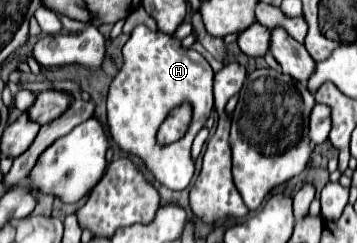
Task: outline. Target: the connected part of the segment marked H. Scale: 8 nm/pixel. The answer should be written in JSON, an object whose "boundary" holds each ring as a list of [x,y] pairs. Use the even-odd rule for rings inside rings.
{"boundary":[[[138,25],[130,39],[124,45],[124,65],[118,71],[118,75],[114,77],[112,85],[110,85],[110,93],[108,93],[108,127],[110,133],[114,137],[114,141],[118,143],[118,147],[122,147],[126,153],[130,155],[138,155],[140,159],[144,159],[146,169],[156,177],[156,181],[160,181],[162,185],[174,189],[174,191],[182,191],[190,185],[190,179],[194,175],[194,159],[192,159],[192,141],[196,137],[196,133],[202,129],[202,125],[208,119],[208,113],[212,111],[212,77],[214,71],[210,67],[210,63],[194,49],[186,49],[182,47],[180,39],[176,37],[168,37],[166,33],[160,31],[150,31],[146,25]],[[188,103],[192,107],[192,123],[188,127],[188,131],[184,133],[182,139],[168,143],[168,145],[160,145],[156,135],[160,125],[164,123],[164,119],[168,117],[168,113],[180,105]]]}

